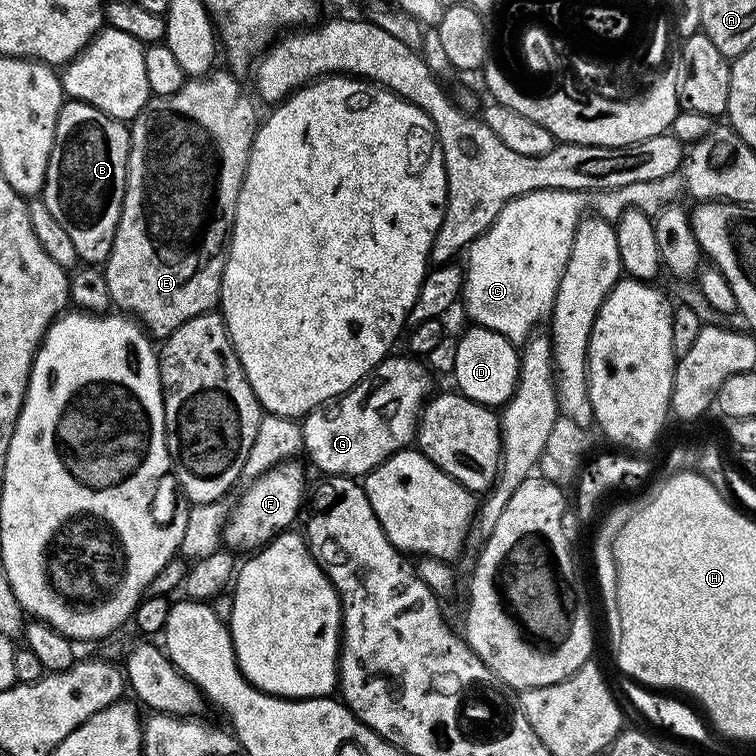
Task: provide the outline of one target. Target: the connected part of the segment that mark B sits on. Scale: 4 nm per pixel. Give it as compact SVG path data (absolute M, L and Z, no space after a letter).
M68 98L60 107L42 199L74 242L74 249L85 265L103 265L114 246L114 232L126 190L131 141L132 134L125 121L116 120L86 102Z

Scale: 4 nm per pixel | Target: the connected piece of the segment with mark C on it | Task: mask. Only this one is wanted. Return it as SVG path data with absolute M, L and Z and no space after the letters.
M675 173L654 181L638 182L620 189L596 191L591 194L566 190L538 190L512 199L484 234L467 245L468 266L463 269L462 305L464 304L469 318L472 319L469 321L473 325L502 334L502 338L512 344L523 345L524 341L537 331L536 324L542 323L543 320L545 323L552 315L554 298L558 294L558 282L570 258L576 223L588 209L604 220L613 222L630 208L638 208L654 216L661 208L673 203L683 190L683 179L679 173Z

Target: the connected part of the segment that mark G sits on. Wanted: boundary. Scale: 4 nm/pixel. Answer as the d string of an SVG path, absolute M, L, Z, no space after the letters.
M408 354L396 355L389 355L369 376L359 380L350 391L339 397L335 405L336 413L333 416L331 407L321 406L303 417L303 451L308 452L313 466L321 468L321 473L329 476L363 478L382 462L386 462L386 458L390 458L402 448L409 447L415 441L416 425L420 423L420 412L433 391L431 390L432 380L428 377L427 370L420 365L423 363L419 359Z

